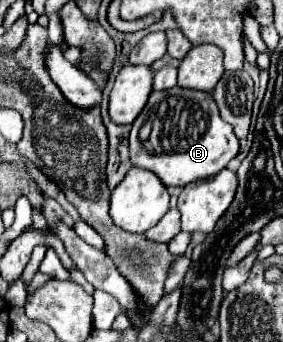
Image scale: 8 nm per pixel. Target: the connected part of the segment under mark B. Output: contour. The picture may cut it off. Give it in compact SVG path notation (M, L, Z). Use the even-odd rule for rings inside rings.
M171 88L163 92L151 92L143 112L135 118L131 134L129 134L129 152L131 164L143 170L155 172L165 186L187 186L195 180L205 180L219 174L239 152L239 140L235 138L231 126L221 120L219 108L209 92L187 90L187 88Z

